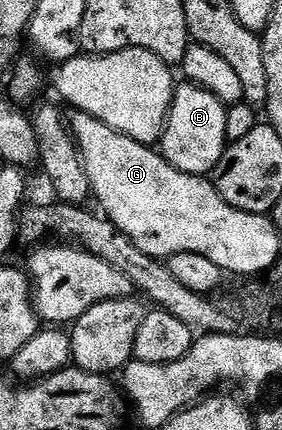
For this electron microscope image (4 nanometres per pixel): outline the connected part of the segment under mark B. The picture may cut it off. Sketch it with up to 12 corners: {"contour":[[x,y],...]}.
{"contour":[[173,89],[159,151],[208,177],[227,147],[229,109],[211,90]]}

